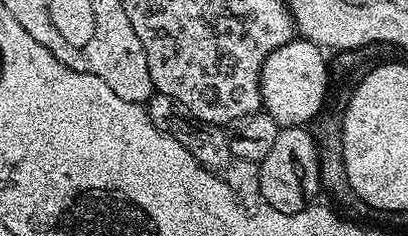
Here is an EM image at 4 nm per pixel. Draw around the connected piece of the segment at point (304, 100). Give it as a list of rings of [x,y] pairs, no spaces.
[[[301,37],[268,53],[260,73],[260,93],[265,114],[271,115],[279,128],[301,127],[318,116],[328,90],[328,59],[322,55],[323,48]]]

